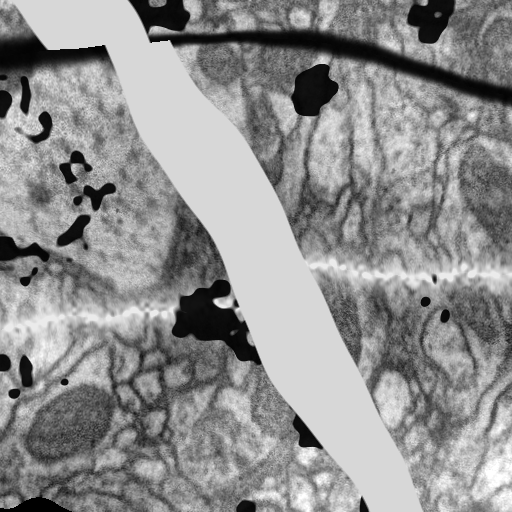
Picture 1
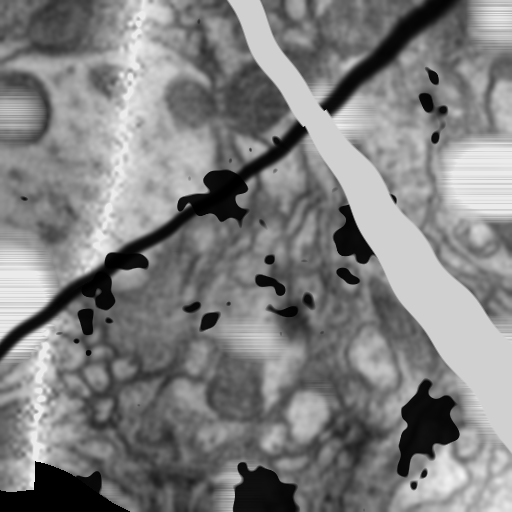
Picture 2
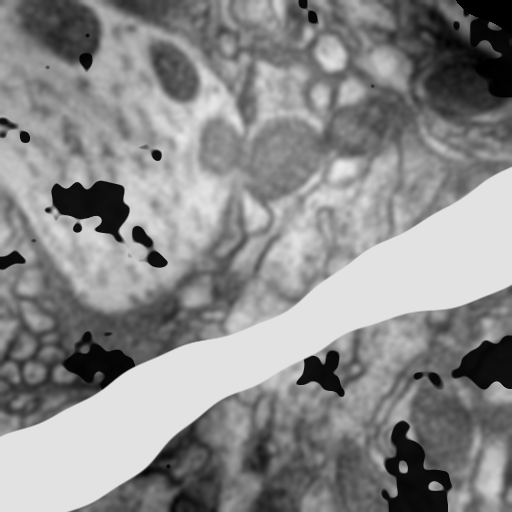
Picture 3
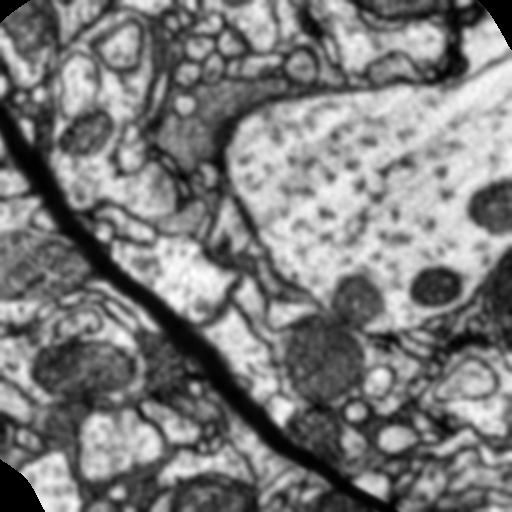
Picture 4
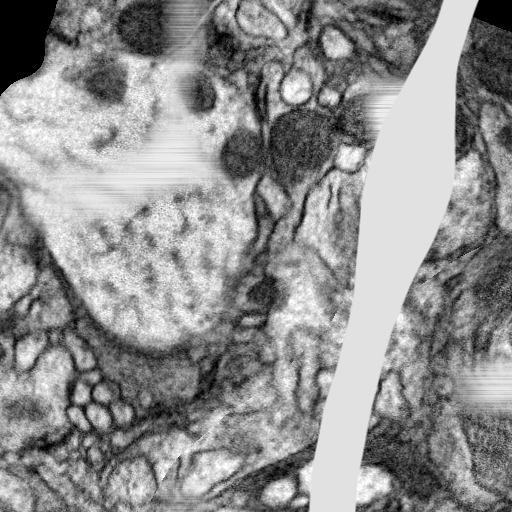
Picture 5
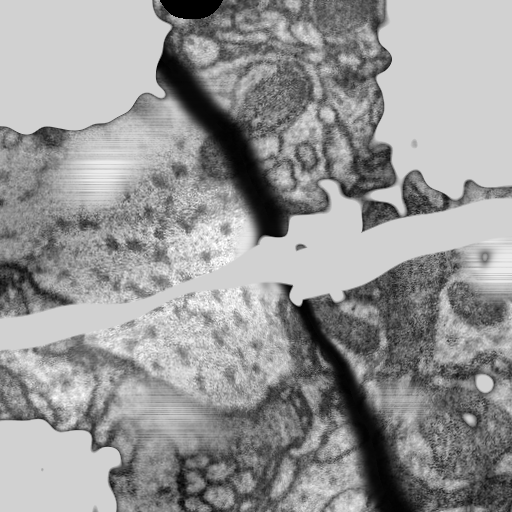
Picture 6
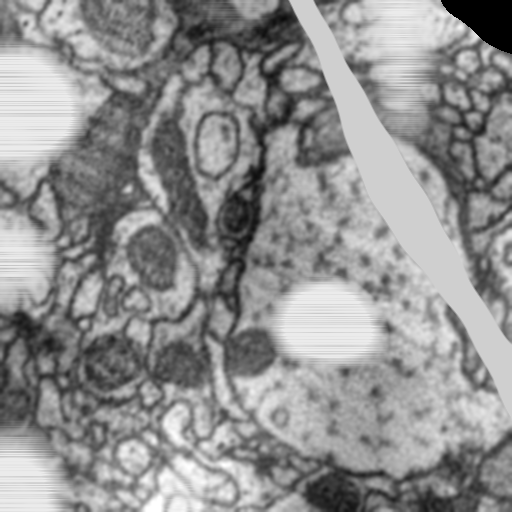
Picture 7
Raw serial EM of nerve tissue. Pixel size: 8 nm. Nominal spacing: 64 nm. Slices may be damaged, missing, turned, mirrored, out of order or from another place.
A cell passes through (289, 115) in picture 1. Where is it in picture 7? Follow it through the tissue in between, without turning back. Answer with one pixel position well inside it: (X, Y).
(221, 318)

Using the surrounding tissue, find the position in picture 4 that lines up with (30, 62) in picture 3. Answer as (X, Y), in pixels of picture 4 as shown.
(481, 155)

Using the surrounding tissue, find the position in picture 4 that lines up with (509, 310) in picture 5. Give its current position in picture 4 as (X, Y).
(135, 352)

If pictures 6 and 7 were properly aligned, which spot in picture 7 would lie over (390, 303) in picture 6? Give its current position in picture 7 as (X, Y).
(127, 167)

